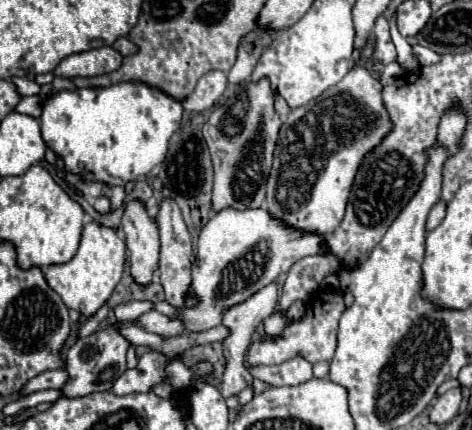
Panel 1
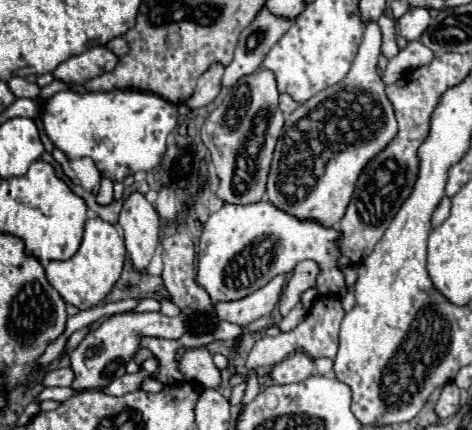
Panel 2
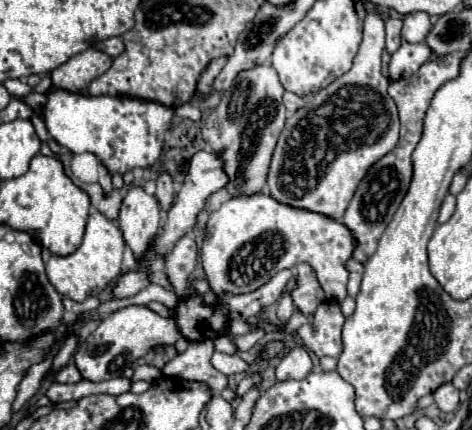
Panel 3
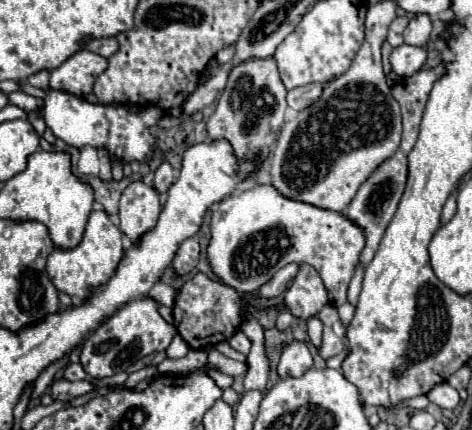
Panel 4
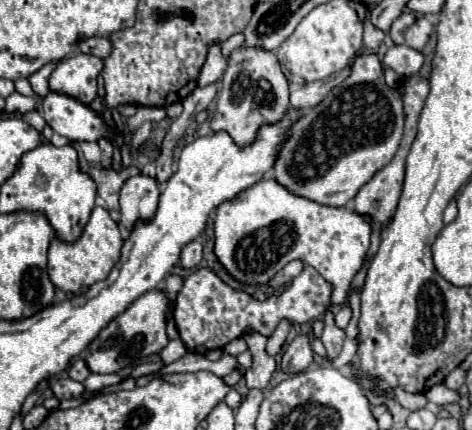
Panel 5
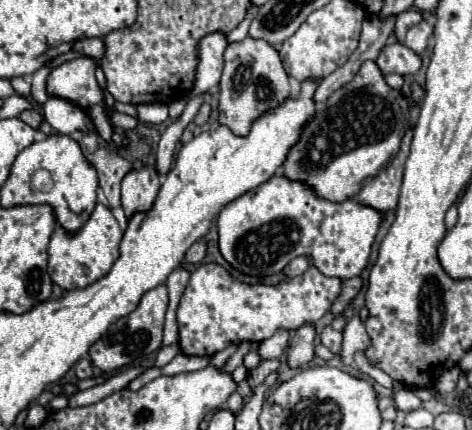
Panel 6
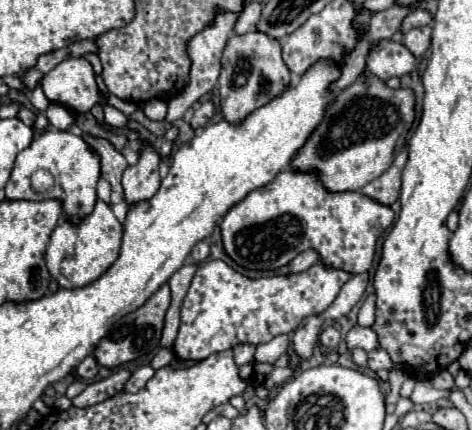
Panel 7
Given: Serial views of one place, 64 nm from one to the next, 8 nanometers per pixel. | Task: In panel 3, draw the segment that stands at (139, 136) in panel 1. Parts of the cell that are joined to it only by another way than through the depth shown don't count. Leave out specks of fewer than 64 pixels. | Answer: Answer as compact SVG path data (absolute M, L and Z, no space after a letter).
M52 90L42 116L50 136L58 144L66 146L74 154L92 152L110 172L124 174L136 166L148 168L158 160L164 132L170 126L174 110L138 98L96 98L68 90Z

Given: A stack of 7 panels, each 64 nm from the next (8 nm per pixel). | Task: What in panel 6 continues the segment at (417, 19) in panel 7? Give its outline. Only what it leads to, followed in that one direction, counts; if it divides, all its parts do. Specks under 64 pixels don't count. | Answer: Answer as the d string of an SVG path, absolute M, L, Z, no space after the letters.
M406 10L406 12L398 14L398 20L396 20L396 38L398 38L400 42L404 42L404 36L406 36L408 28L420 24L422 20L424 20L424 16L422 16L422 12L418 12L418 10Z

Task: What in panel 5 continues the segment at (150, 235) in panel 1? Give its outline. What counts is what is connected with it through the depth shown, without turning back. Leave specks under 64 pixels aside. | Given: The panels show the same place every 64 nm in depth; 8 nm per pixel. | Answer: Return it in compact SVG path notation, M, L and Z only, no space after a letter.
M132 176L124 182L120 192L120 212L122 224L132 230L136 220L150 220L158 208L160 186L152 176Z

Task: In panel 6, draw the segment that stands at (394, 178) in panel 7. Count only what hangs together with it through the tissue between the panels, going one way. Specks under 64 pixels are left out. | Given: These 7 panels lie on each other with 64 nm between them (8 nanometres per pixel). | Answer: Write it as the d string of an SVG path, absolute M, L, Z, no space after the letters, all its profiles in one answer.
M408 130L402 138L402 146L398 156L390 162L386 170L382 170L372 182L368 182L358 194L356 200L360 204L368 204L380 212L388 212L396 208L398 204L398 194L402 186L402 172L404 172L404 162L408 158L410 150L410 140L412 140L412 130Z

